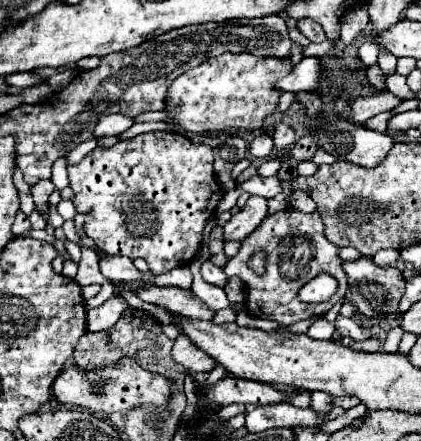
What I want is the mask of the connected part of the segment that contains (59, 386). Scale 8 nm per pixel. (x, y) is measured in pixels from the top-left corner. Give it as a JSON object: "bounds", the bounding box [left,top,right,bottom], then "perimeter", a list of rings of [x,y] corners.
{"bounds":[53,359,173,417],"perimeter":[[[121,359],[119,365],[97,369],[91,373],[83,373],[75,365],[63,369],[53,383],[53,395],[57,397],[59,403],[83,407],[83,409],[103,413],[103,415],[109,415],[113,411],[129,411],[141,405],[155,405],[157,407],[155,417],[157,417],[165,411],[165,405],[171,399],[171,387],[173,383],[169,383],[165,377],[143,371],[131,359],[129,361]]]}

